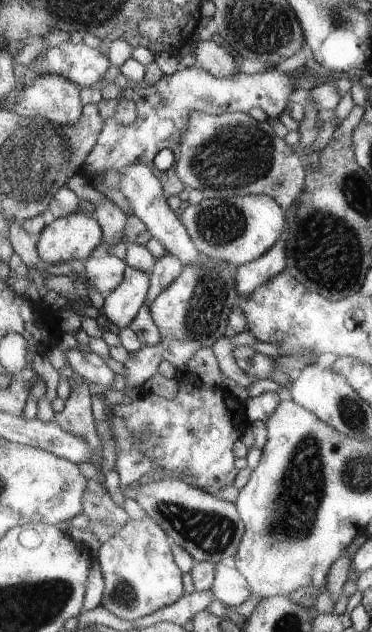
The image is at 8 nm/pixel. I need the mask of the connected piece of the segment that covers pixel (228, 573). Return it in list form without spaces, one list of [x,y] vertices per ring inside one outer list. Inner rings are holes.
[[[234,562],[217,564],[216,578],[212,589],[215,591],[215,598],[229,608],[245,603],[252,594],[248,578],[239,573]]]

